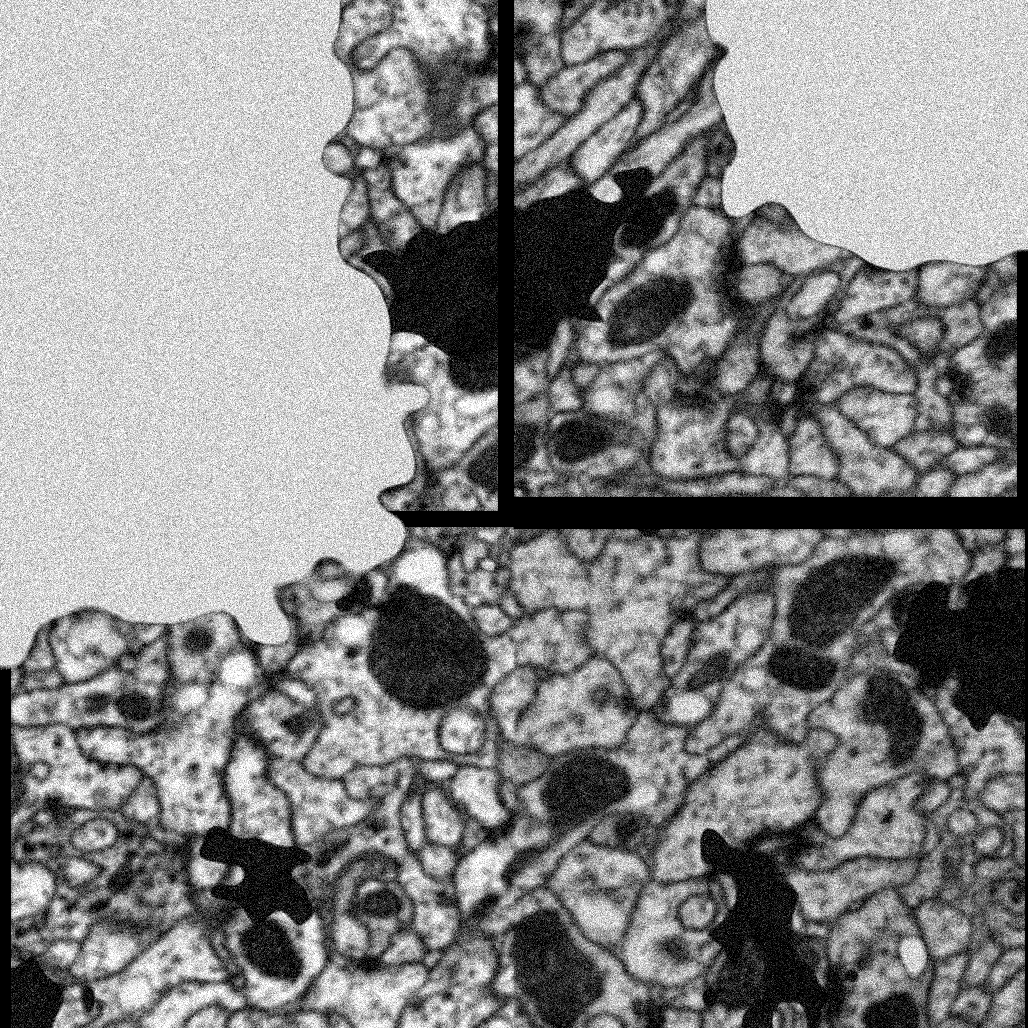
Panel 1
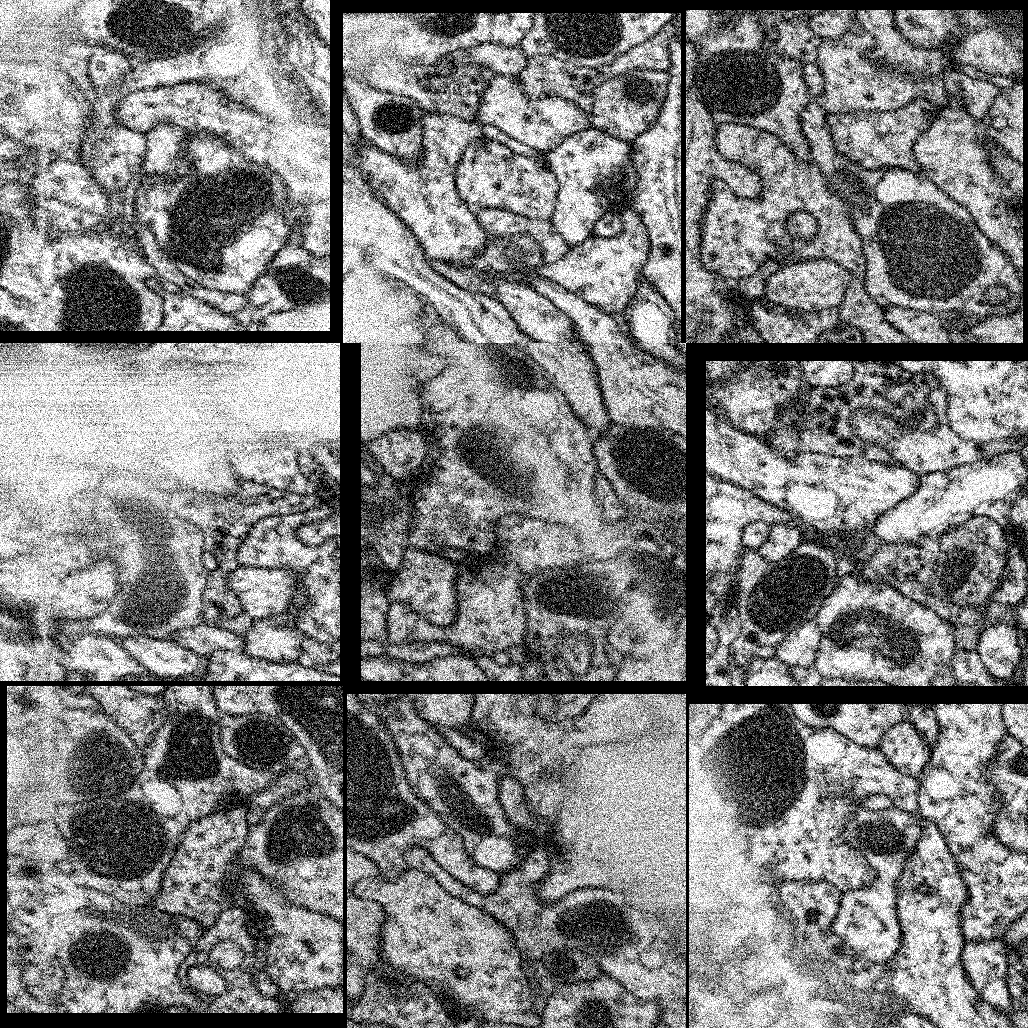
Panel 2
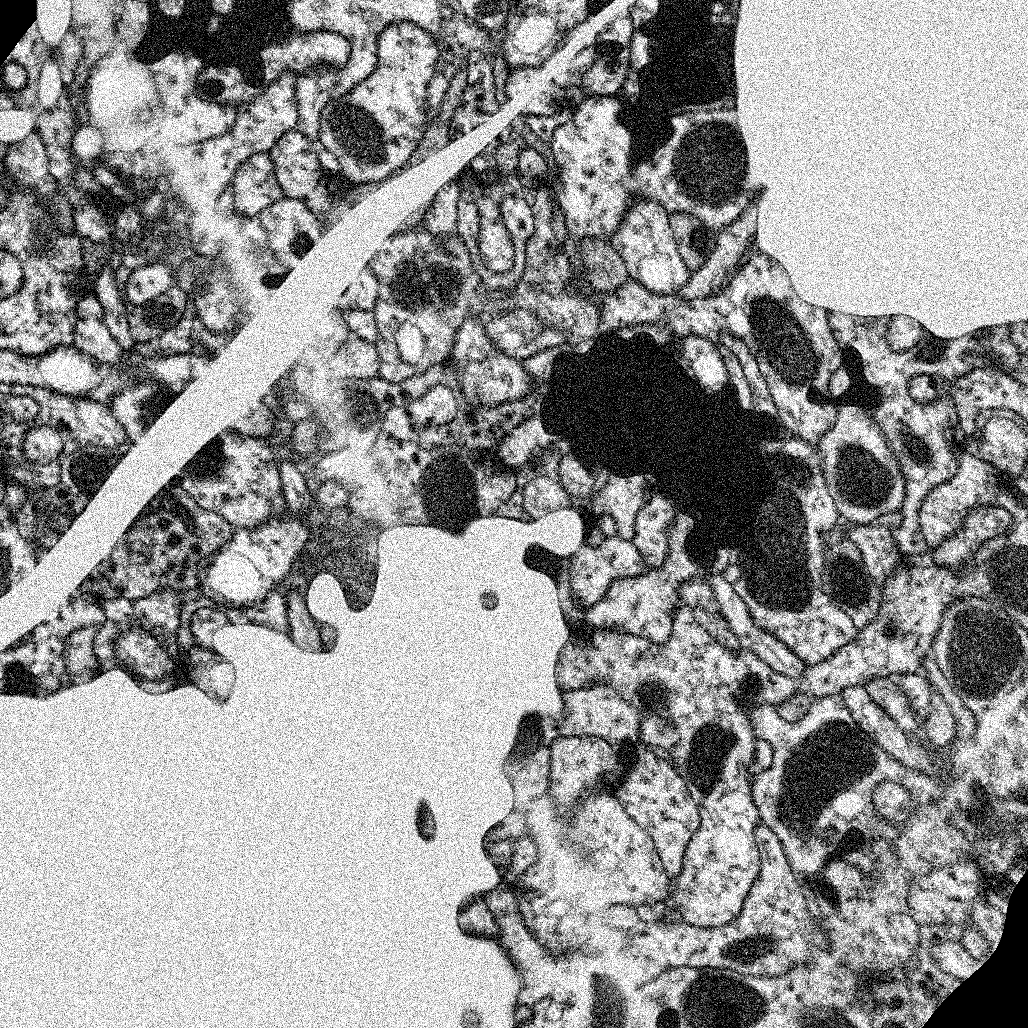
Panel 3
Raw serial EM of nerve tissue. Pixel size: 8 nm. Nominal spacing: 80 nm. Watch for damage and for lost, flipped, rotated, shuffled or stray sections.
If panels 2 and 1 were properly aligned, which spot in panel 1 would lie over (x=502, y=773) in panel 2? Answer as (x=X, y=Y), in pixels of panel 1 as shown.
(x=672, y=629)

